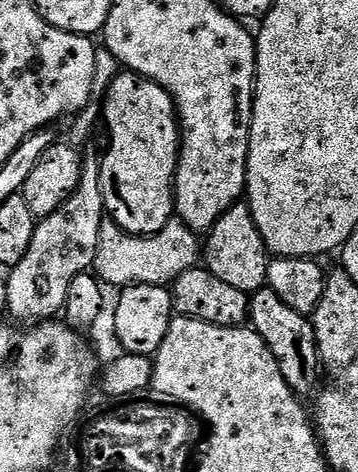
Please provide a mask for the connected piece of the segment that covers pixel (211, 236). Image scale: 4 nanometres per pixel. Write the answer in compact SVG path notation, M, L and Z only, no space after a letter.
M237 203L232 205L230 211L222 215L222 219L207 234L204 243L203 260L205 268L218 279L225 280L230 287L249 295L263 288L268 280L269 256L253 213L247 204Z

